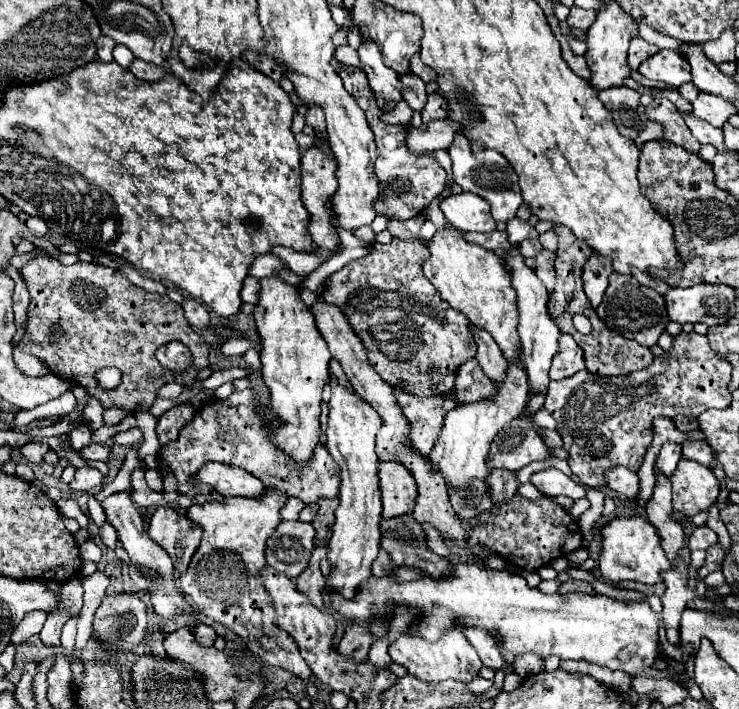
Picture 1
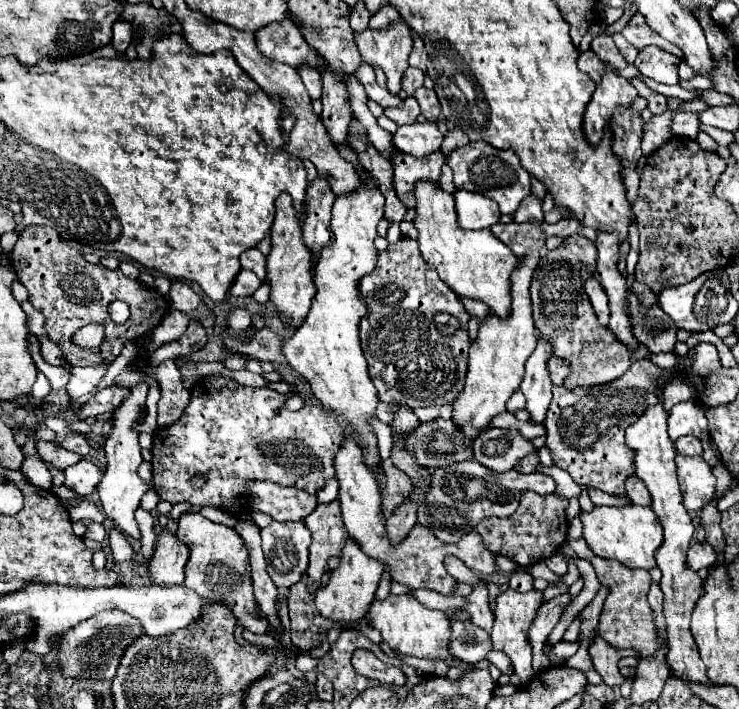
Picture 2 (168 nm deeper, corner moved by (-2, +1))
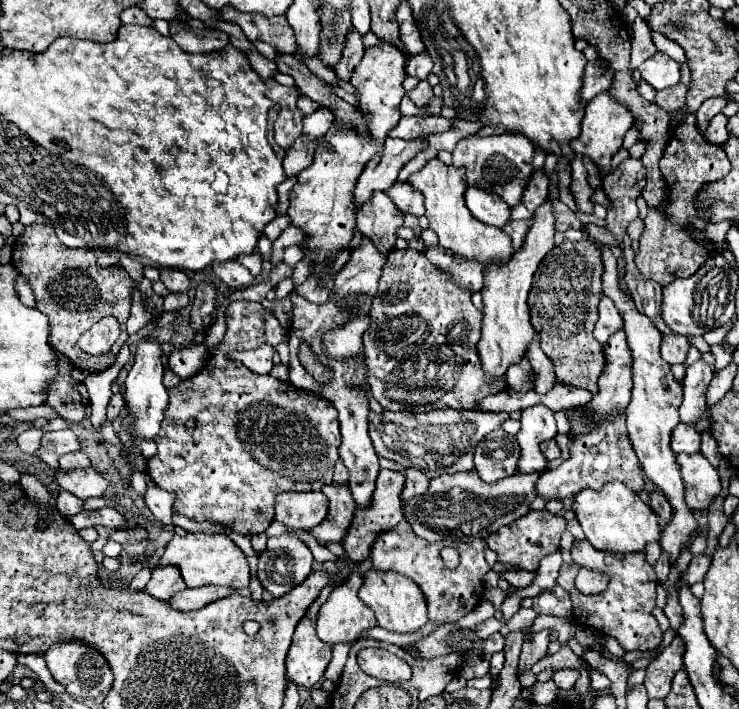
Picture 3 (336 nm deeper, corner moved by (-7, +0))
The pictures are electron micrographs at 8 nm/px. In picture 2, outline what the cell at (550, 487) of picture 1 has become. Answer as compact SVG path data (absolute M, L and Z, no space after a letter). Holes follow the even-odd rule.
M475 460L455 462L445 468L433 470L433 484L429 494L421 500L417 518L421 526L427 526L435 532L435 536L441 542L457 542L463 534L471 532L481 518L487 516L509 516L519 506L519 492L533 490L537 494L553 494L555 492L555 480L551 476L531 472L521 474L515 470L509 472L493 472Z

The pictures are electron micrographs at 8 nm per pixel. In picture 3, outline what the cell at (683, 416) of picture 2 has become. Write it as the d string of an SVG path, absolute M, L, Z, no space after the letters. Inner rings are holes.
M698 359L686 369L686 377L682 383L684 403L680 405L682 423L694 425L694 421L700 419L706 405L706 389L712 381L712 375L712 367L704 359Z

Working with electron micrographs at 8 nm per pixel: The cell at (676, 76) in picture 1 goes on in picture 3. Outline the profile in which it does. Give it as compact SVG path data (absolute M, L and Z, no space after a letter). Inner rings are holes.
M656 53L650 59L646 59L638 71L642 75L642 81L652 85L656 91L662 91L666 87L680 83L678 63L664 53Z

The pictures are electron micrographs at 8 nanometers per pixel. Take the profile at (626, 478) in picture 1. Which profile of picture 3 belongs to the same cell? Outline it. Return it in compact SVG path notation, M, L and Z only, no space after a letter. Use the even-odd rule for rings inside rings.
M662 493L650 495L650 507L660 517L660 521L664 521L664 523L668 523L668 519L672 517L672 505L668 503L668 499Z

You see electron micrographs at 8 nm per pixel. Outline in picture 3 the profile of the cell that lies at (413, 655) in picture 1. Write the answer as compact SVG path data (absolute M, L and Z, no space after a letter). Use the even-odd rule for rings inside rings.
M372 567L364 575L364 585L360 587L358 597L376 613L378 625L388 631L412 633L412 631L418 631L428 621L428 609L426 609L426 601L424 601L420 587L400 573L380 571Z

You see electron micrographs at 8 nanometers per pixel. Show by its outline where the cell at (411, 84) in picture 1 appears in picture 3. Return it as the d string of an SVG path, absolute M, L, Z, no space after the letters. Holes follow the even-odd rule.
M422 51L420 55L412 55L410 61L408 61L408 67L406 67L406 73L412 75L412 77L418 77L418 79L426 79L432 71L432 59L426 51Z

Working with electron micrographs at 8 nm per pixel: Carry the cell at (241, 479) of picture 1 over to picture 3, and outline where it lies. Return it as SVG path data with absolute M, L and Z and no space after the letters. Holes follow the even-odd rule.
M280 493L276 497L276 521L300 527L300 529L312 529L324 521L328 515L328 499L320 493Z

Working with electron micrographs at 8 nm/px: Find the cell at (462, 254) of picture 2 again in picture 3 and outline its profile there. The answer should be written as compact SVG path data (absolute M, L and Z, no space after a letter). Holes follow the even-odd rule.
M434 157L420 171L412 173L408 177L408 183L424 195L426 217L430 221L430 229L434 229L440 237L440 247L450 249L454 255L464 259L478 259L482 265L486 265L488 261L506 263L514 255L510 237L502 229L486 227L486 223L480 223L468 211L464 203L464 191L468 189L468 183L464 183L464 169L444 165L438 157Z

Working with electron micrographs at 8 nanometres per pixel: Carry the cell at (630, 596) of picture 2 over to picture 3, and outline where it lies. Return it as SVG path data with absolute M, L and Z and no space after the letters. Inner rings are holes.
M574 541L572 563L562 565L556 585L560 585L570 593L576 623L588 625L598 633L614 637L624 651L650 651L660 645L662 631L652 615L652 609L656 605L658 583L656 583L654 567L646 561L644 555L612 555L610 551L596 551L588 541ZM580 567L596 569L610 575L612 579L606 591L598 595L582 595L574 585Z

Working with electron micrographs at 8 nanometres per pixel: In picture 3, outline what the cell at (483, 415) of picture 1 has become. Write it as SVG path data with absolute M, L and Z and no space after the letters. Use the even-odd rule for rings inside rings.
M546 199L536 215L532 217L532 225L524 237L524 245L512 255L504 267L486 267L484 269L484 321L482 321L482 339L478 343L478 353L482 359L482 367L488 375L502 377L512 363L518 363L536 337L536 331L530 323L530 309L528 309L528 291L532 287L532 277L544 259L544 255L554 247L554 215L552 215L552 201Z

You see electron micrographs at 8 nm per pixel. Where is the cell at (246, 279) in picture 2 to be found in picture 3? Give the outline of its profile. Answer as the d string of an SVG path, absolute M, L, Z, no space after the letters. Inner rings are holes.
M228 259L228 261L214 261L212 263L212 271L228 285L234 289L244 289L246 285L256 283L256 279L250 275L250 271L246 267L242 267L236 259Z

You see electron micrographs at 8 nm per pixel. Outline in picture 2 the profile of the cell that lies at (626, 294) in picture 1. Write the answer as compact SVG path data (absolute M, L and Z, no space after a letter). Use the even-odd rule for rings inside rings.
M627 276L627 312L629 312L631 328L637 342L645 344L651 352L671 352L673 344L677 342L675 322L671 322L671 318L663 314L657 302L643 308L643 302L631 290L633 282L635 278Z

